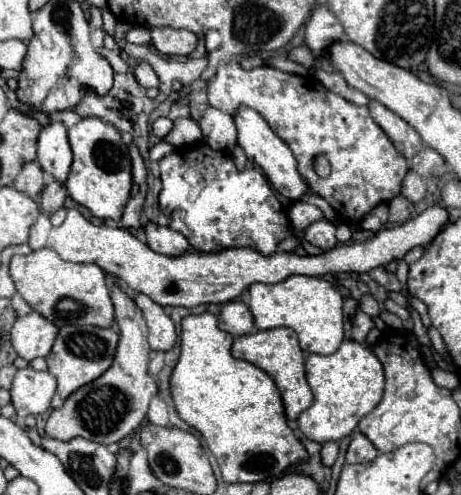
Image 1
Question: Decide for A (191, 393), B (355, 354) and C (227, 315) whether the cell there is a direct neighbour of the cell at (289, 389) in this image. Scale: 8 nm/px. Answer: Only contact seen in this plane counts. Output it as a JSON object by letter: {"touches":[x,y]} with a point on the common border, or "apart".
{"A":{"touches":[265,372]},"B":{"touches":[309,388]},"C":{"touches":[245,334]}}

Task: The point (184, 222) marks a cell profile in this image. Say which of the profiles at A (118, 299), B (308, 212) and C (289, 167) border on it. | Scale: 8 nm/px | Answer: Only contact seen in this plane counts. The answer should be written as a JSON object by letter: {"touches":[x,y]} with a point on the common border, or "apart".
{"A":"apart","B":{"touches":[289,221]},"C":{"touches":[267,178]}}

